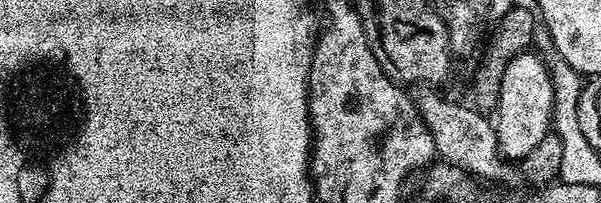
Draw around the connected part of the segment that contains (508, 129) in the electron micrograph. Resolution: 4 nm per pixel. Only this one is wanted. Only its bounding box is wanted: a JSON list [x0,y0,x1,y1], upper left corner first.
[493,53,555,164]

